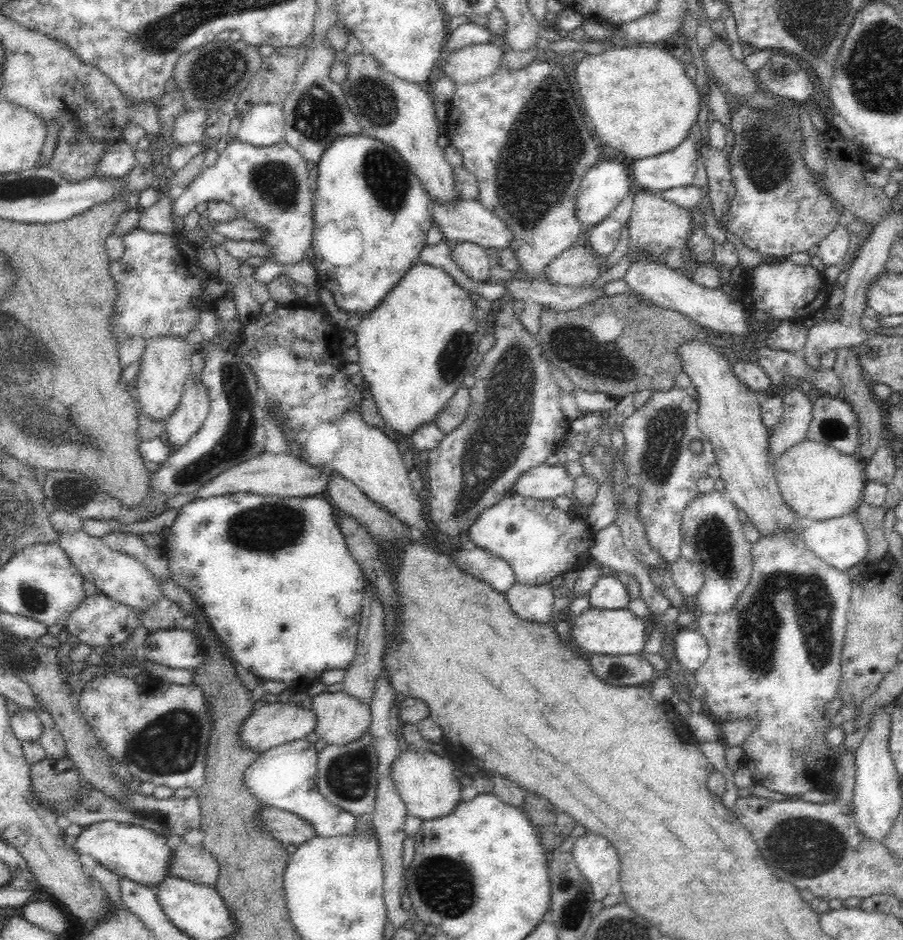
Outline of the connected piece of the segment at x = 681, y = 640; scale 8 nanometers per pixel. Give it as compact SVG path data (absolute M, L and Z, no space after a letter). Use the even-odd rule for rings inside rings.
M693 626L677 628L672 634L672 641L676 650L675 658L687 668L688 674L694 673L706 662L709 644Z

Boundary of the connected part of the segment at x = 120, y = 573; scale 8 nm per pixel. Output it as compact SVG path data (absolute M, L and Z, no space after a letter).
M78 531L77 533L60 533L57 544L68 555L85 581L92 582L99 591L109 596L114 602L134 609L136 614L144 612L161 599L163 592L159 582L142 564L142 561L134 556L112 551L102 543L102 539L90 536L84 531Z

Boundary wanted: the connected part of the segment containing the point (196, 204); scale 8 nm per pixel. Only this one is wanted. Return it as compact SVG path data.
M237 138L234 140L228 139L225 150L218 155L214 165L204 168L204 170L184 190L182 190L181 195L174 198L172 208L170 208L170 213L172 213L172 219L174 219L174 221L183 222L184 217L187 216L189 212L192 212L192 210L195 209L202 209L202 205L204 205L205 201L217 200L226 202L230 204L230 206L234 207L237 217L242 217L242 219L246 219L250 221L250 223L254 223L254 227L258 227L258 230L262 231L262 238L254 241L260 241L260 243L264 243L264 245L266 245L266 254L264 254L264 259L272 259L285 266L285 268L290 268L293 267L294 264L300 264L301 260L306 259L306 250L311 248L311 242L313 239L312 233L314 230L314 221L312 197L314 196L314 189L310 187L310 182L308 182L308 171L309 170L306 169L306 161L300 156L300 153L286 143L285 140L277 142L269 147L259 147L239 141Z

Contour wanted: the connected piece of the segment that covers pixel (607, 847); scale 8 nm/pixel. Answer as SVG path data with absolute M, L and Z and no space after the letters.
M587 831L575 838L571 853L582 877L590 884L594 900L602 901L617 891L620 861L609 840Z

